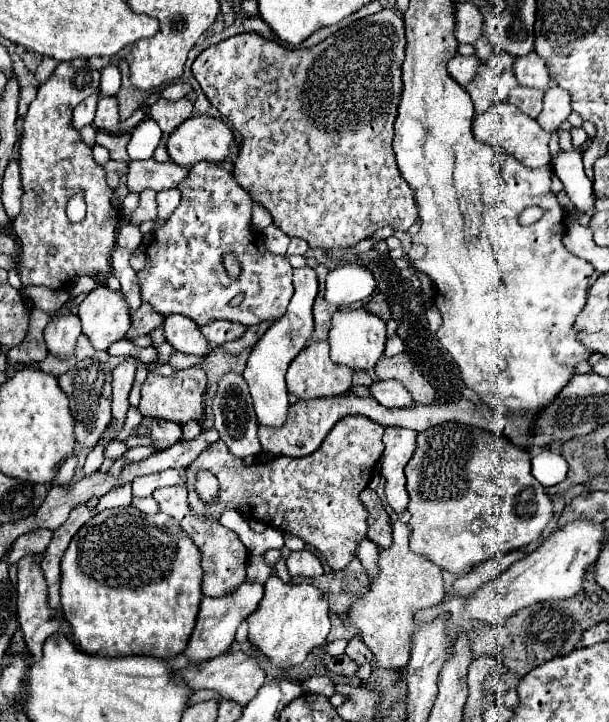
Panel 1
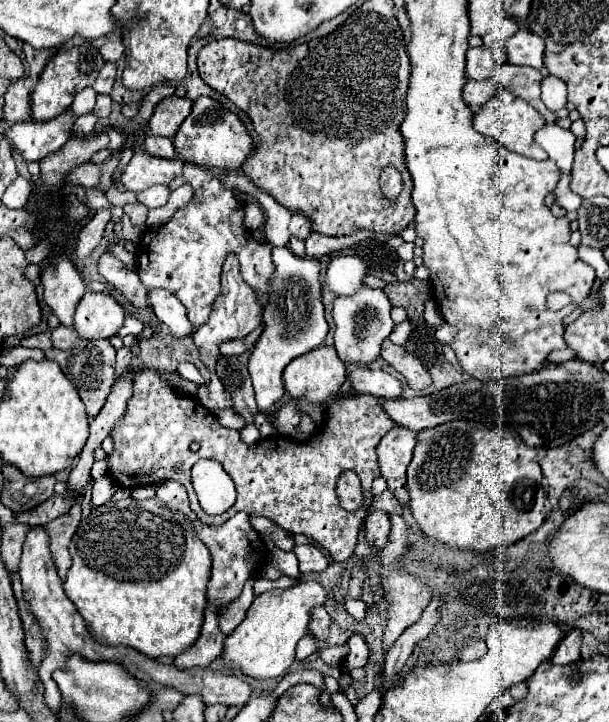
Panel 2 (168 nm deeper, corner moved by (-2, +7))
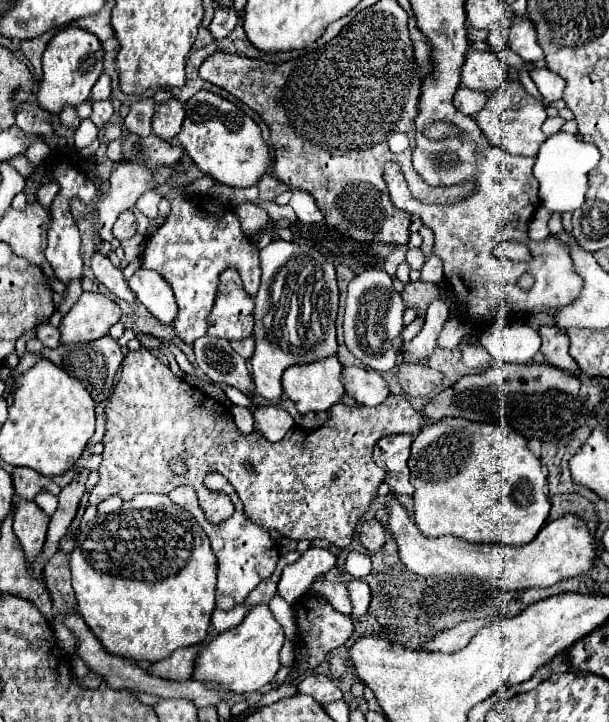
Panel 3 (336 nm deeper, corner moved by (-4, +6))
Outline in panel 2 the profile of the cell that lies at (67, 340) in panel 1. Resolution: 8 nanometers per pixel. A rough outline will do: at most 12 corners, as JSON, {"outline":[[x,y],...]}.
{"outline":[[65,256],[41,270],[43,300],[63,326],[73,326],[85,294],[77,266]]}

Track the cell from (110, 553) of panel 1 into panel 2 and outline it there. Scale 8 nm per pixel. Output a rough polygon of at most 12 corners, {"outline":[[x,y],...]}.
{"outline":[[157,498],[81,520],[65,594],[97,640],[197,640],[211,554]]}

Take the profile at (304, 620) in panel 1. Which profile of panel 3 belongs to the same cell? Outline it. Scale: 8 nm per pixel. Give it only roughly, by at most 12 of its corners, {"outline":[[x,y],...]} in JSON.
{"outline":[[269,605],[205,641],[193,677],[259,691],[281,669]]}

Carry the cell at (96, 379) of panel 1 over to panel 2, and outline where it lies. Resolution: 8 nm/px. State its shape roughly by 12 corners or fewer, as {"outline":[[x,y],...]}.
{"outline":[[107,338],[49,348],[95,418],[115,382]]}

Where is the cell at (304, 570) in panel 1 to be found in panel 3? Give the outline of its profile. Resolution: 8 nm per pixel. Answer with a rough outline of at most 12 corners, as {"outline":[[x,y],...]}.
{"outline":[[309,547],[283,569],[277,593],[289,603],[335,565],[331,551]]}

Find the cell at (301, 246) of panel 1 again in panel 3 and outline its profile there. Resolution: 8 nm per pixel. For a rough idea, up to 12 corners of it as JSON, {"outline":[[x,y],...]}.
{"outline":[[293,191],[289,205],[305,225],[323,221],[315,199]]}

